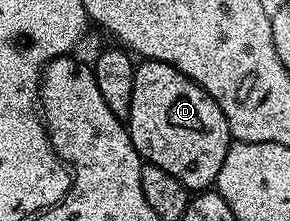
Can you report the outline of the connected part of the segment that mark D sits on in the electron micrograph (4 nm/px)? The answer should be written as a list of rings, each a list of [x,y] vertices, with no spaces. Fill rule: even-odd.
[[[145,60],[137,66],[127,129],[145,162],[171,172],[191,192],[208,191],[216,183],[231,145],[229,125],[219,104],[203,87],[166,62]]]

